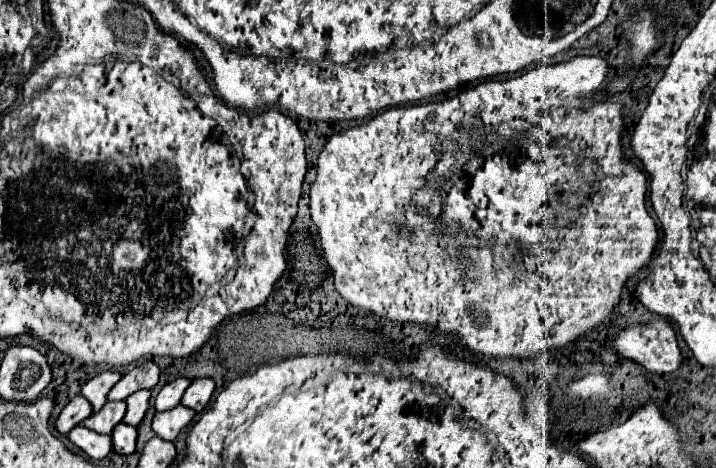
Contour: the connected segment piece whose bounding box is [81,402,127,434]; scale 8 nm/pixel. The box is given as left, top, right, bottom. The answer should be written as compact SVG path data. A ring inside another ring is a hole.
M107 402L101 412L91 414L89 418L85 418L81 424L99 432L99 434L111 434L113 428L123 420L123 412L127 412L125 402Z

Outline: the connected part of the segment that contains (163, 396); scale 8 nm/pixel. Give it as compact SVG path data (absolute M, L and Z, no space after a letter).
M175 378L173 382L169 382L169 384L157 394L157 398L155 398L155 408L157 408L157 412L175 408L175 406L181 402L183 392L189 388L191 382L193 382L191 378Z

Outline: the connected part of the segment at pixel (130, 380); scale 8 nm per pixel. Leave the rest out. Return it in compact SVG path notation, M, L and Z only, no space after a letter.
M145 360L143 364L135 366L127 374L123 374L123 378L111 388L107 398L109 400L127 400L127 396L131 396L133 392L143 390L143 388L153 388L157 382L159 382L159 366L153 360Z

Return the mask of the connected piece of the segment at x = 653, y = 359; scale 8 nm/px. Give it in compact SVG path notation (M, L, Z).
M663 318L659 320L651 320L647 324L633 324L625 330L621 330L617 336L613 336L613 350L627 360L635 360L639 364L643 364L649 372L657 372L657 374L671 374L681 366L681 348L677 344L677 334L671 328L671 324Z

